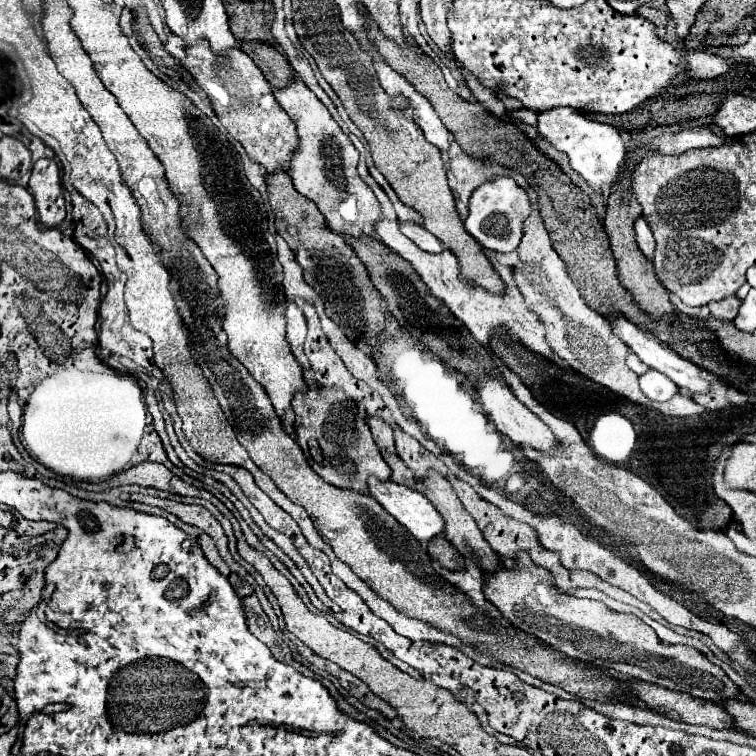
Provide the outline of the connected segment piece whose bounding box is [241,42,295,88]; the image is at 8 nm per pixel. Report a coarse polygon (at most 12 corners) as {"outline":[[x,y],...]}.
{"outline":[[241,42],[273,88],[287,86],[295,72],[275,46]]}

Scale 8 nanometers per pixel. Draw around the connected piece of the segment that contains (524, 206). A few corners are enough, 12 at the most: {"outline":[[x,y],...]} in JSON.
{"outline":[[513,178],[473,190],[467,232],[487,250],[511,252],[531,206]]}

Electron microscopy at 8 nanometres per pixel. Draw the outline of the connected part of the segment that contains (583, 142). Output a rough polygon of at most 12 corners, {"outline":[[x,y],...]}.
{"outline":[[571,108],[539,114],[537,130],[569,156],[591,192],[619,184],[617,128]]}

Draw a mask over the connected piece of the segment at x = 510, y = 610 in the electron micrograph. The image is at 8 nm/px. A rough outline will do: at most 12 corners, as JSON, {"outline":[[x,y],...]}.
{"outline":[[519,556],[483,592],[569,658],[723,702],[741,688],[633,614]]}

